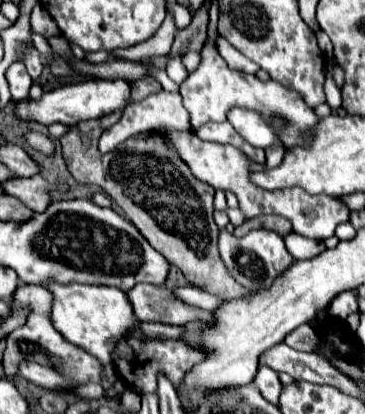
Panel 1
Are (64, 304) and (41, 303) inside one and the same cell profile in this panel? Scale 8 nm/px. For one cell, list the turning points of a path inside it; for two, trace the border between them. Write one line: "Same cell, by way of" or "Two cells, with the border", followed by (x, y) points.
Two cells, with the border (46, 286), (54, 295), (53, 306), (50, 310), (50, 322), (53, 322), (54, 328), (70, 344)

